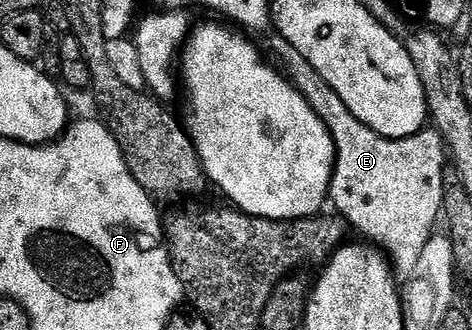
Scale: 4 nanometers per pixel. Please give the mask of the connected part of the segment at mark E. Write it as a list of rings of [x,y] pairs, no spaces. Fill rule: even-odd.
[[[280,40],[278,44],[275,49],[279,56],[278,64],[285,70],[291,84],[313,107],[313,111],[317,111],[317,115],[331,132],[335,144],[335,170],[331,176],[329,194],[330,204],[335,204],[334,212],[350,226],[355,228],[356,225],[368,237],[364,238],[372,246],[382,250],[396,282],[406,283],[413,275],[417,262],[421,260],[425,243],[429,243],[436,232],[435,220],[440,220],[443,211],[443,174],[449,165],[443,136],[431,127],[424,127],[417,135],[396,141],[377,135],[369,127],[365,127],[363,121],[355,118],[345,103],[341,103],[337,91],[333,91],[333,87],[329,87],[329,83],[325,83],[325,79],[321,79],[317,71],[313,71],[309,59],[305,59],[305,55],[301,55],[301,51],[297,51],[291,41]]]

